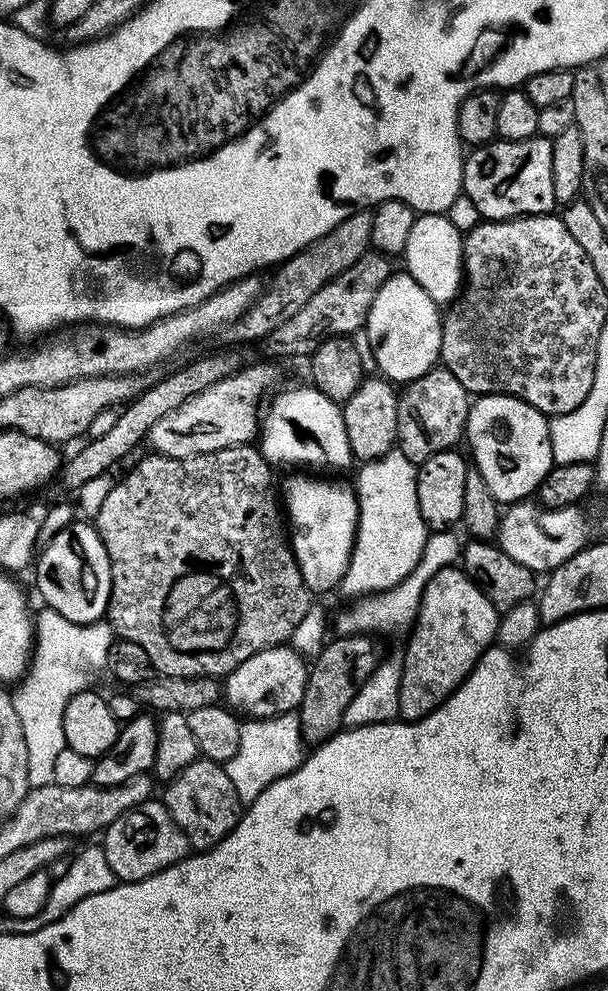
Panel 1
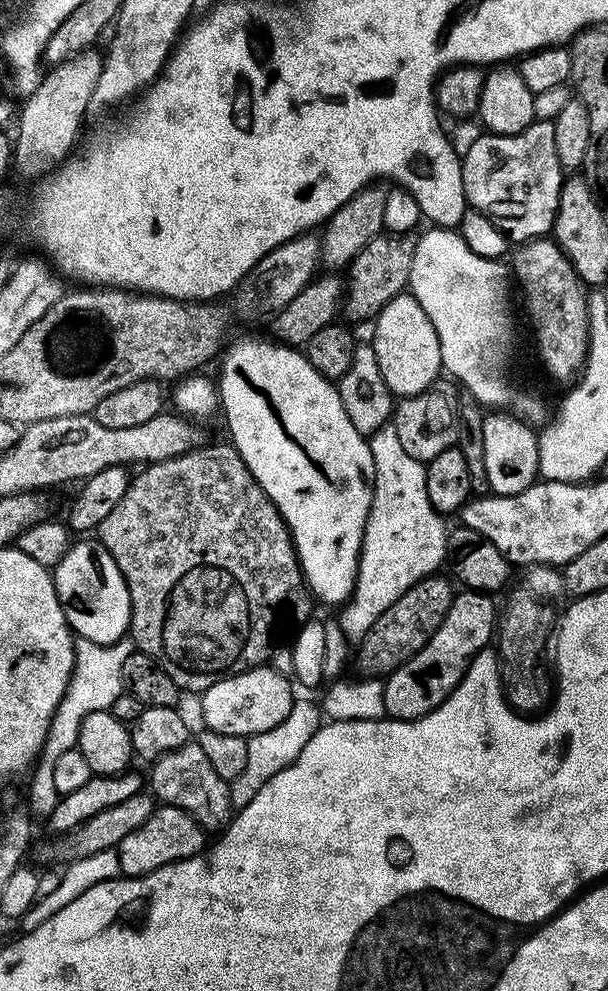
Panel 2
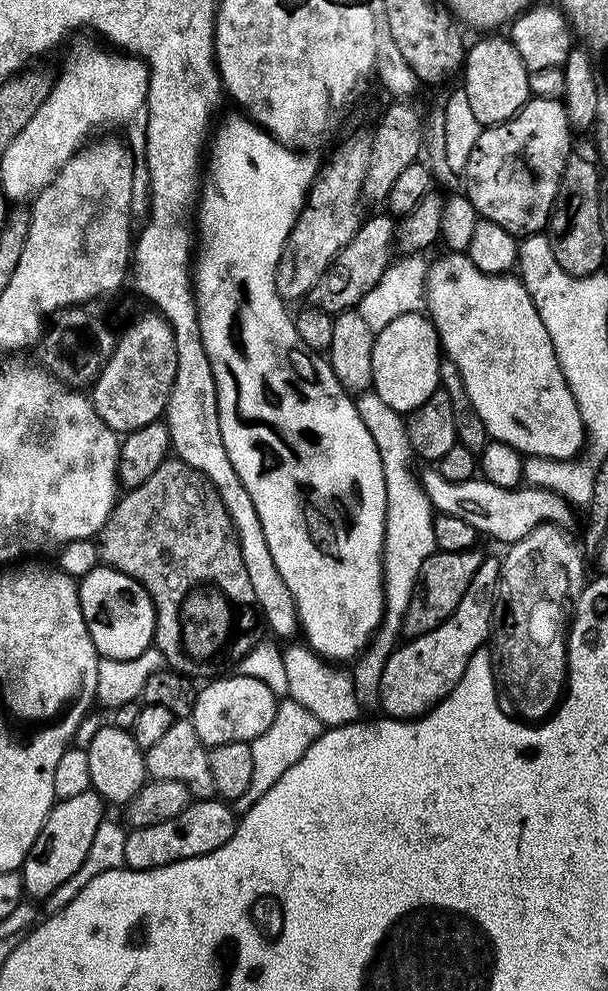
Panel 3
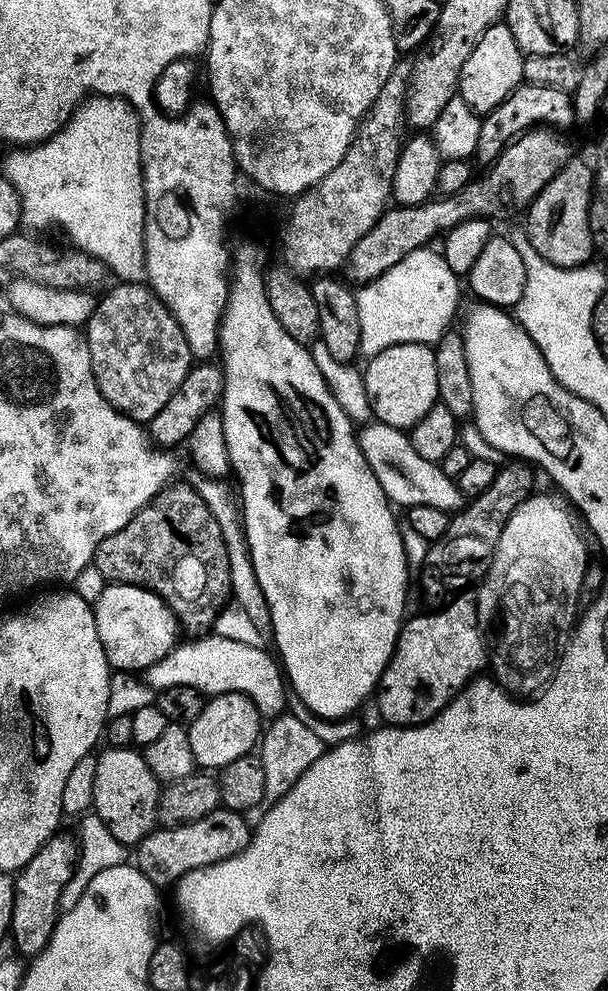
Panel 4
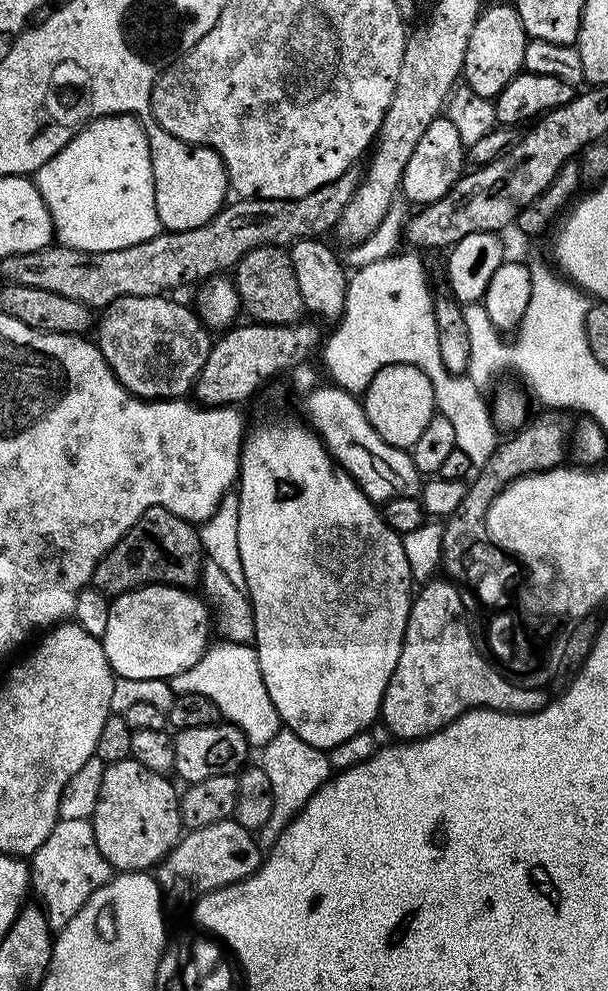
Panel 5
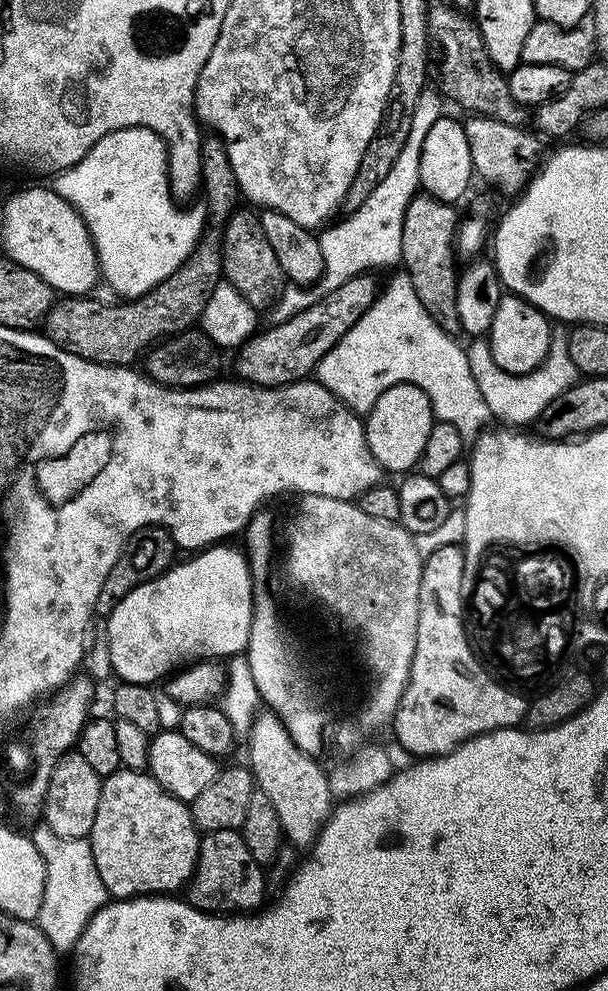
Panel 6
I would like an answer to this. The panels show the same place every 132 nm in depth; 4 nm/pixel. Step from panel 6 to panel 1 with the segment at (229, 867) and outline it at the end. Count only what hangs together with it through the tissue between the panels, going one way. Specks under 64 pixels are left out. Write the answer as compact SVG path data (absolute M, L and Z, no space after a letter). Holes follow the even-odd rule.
M159 799L147 800L118 818L102 833L102 847L110 870L114 870L117 881L145 880L169 868L189 855L190 845L186 834L174 822L170 810Z

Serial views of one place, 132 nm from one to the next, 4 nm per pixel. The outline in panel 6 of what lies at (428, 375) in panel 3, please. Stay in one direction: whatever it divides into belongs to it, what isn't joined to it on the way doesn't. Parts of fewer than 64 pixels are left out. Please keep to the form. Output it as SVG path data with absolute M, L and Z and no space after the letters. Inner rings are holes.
M410 384L390 386L366 413L364 433L370 446L370 454L374 454L374 458L385 473L411 473L420 463L420 455L422 449L426 447L426 437L430 434L433 423L431 398L418 386Z

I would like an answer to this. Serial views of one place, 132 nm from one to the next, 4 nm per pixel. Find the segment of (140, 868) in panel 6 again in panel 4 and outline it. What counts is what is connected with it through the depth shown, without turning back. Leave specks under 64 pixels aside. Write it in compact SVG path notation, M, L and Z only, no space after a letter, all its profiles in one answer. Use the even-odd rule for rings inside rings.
M108 746L105 749L104 753L96 756L91 811L102 818L102 822L106 822L106 830L110 830L110 834L114 834L118 842L135 846L157 827L156 807L162 784L150 770L150 766L146 766L143 755L135 747Z

